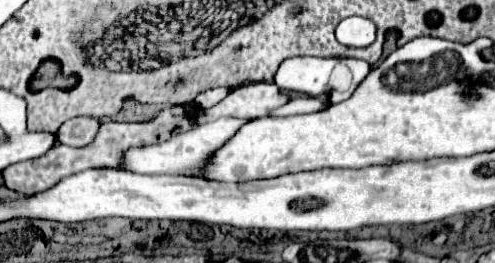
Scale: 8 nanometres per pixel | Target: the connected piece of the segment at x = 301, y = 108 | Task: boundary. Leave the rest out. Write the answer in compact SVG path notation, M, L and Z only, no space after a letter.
M316 95L316 97L298 97L282 105L280 109L272 111L272 117L288 117L288 115L304 115L304 113L316 113L330 105L328 95Z

